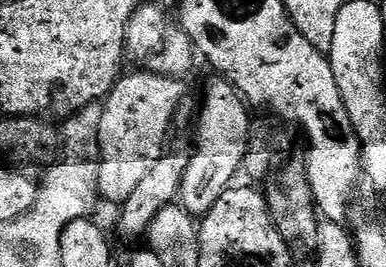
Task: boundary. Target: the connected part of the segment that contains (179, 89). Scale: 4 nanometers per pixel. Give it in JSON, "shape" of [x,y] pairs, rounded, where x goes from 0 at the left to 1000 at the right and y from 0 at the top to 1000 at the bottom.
{"shape":[[[352,262],[352,273],[329,273],[306,296],[272,363],[256,476],[259,622],[251,704],[267,753],[275,745],[298,772],[319,768],[376,667],[391,603],[420,577],[435,479],[482,352],[477,311],[464,288]]]}

